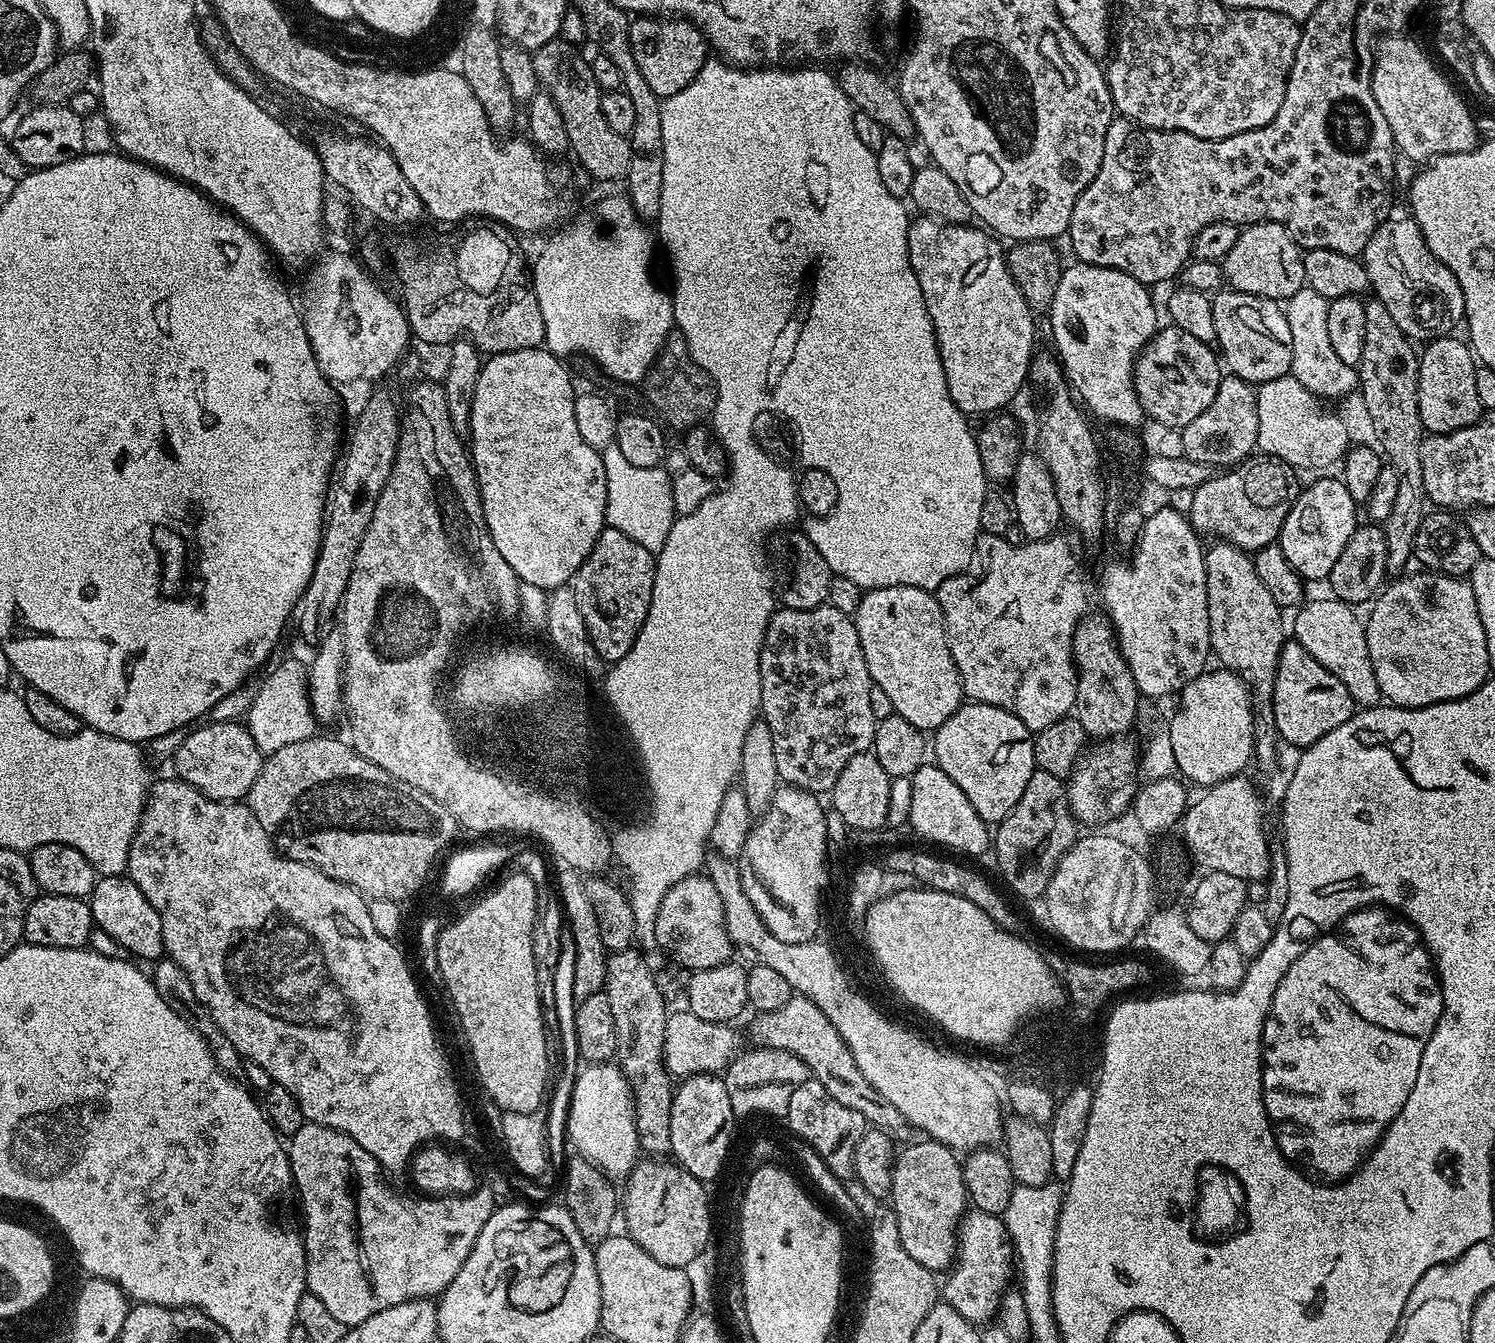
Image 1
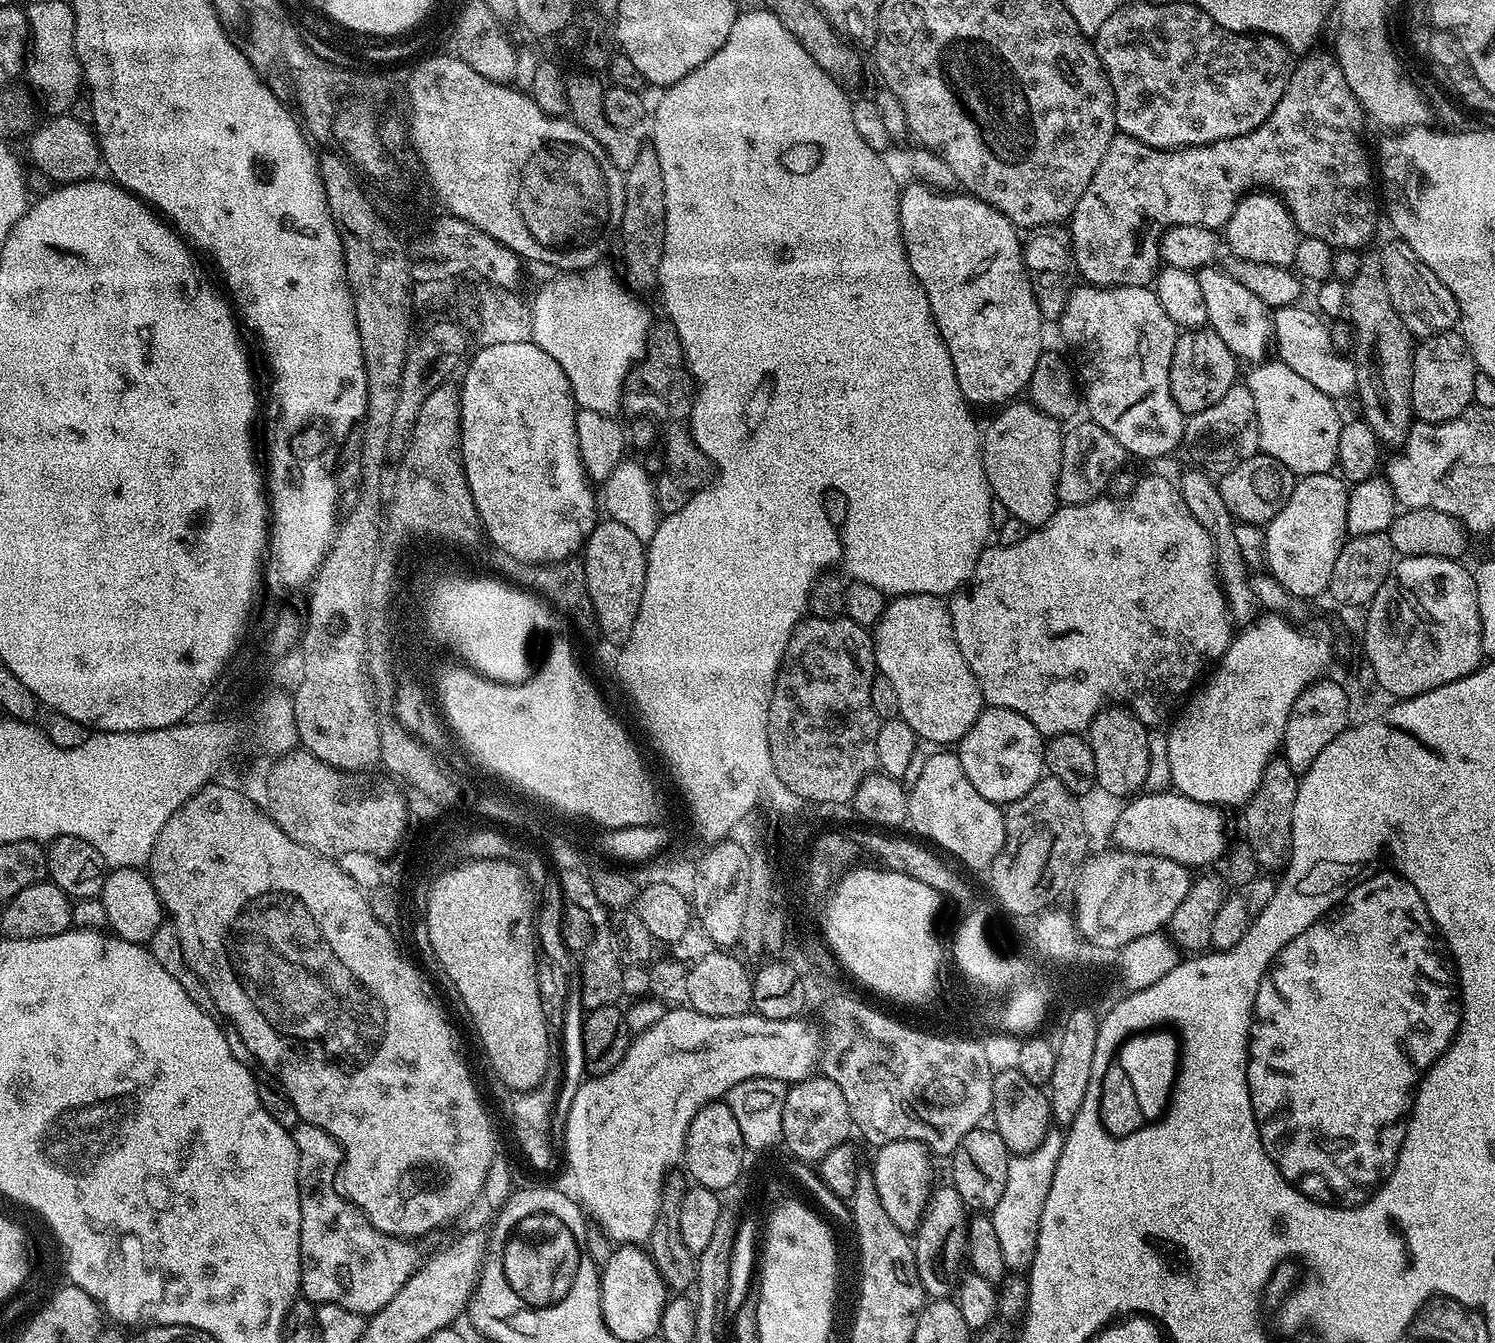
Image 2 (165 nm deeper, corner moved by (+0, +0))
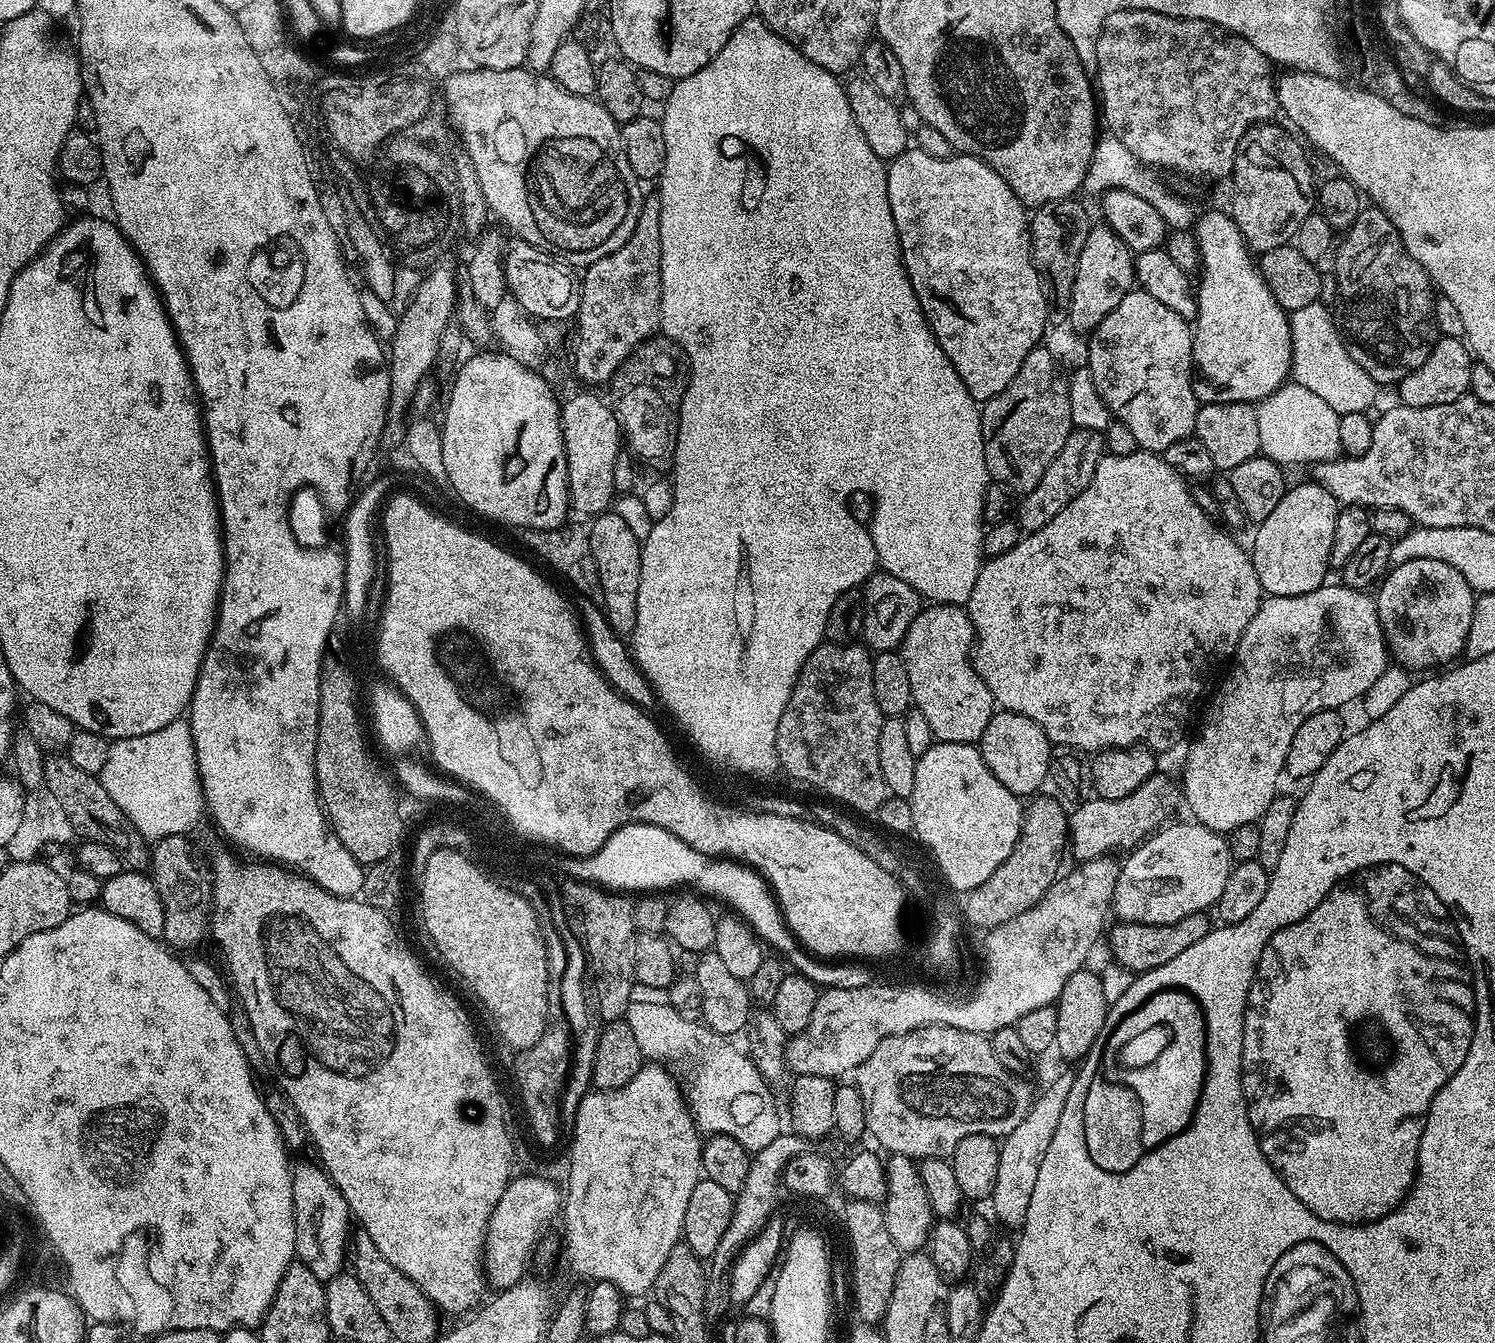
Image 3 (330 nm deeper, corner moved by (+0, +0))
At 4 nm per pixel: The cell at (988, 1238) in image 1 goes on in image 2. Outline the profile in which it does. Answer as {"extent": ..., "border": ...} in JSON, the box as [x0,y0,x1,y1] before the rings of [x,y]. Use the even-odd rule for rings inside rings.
{"extent":[912,1182,966,1298],"border":[[[944,1182],[944,1185],[933,1187],[928,1193],[928,1205],[924,1211],[924,1216],[917,1225],[914,1239],[912,1240],[912,1249],[914,1258],[918,1266],[918,1278],[922,1282],[925,1293],[932,1298],[944,1298],[950,1292],[950,1280],[948,1284],[948,1275],[951,1274],[952,1268],[962,1264],[962,1257],[965,1255],[965,1227],[966,1227],[966,1209],[958,1190],[953,1188],[951,1183]]]}

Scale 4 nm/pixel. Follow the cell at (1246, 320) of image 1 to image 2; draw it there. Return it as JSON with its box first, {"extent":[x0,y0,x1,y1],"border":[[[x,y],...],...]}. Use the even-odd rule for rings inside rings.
{"extent":[1196,266,1273,362],"border":[[[1209,266],[1201,268],[1196,273],[1198,287],[1206,301],[1206,314],[1208,315],[1207,327],[1226,342],[1226,346],[1241,361],[1252,360],[1260,362],[1269,355],[1270,341],[1273,339],[1273,317],[1270,310],[1258,298],[1258,294],[1246,290],[1246,286],[1234,282],[1230,274],[1223,267]]]}

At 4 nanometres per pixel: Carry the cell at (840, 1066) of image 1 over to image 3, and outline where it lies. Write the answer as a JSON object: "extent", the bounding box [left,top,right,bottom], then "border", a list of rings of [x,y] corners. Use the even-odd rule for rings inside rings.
{"extent":[854,1024,1034,1161],"border":[[[937,1024],[933,1028],[919,1028],[913,1032],[898,1034],[897,1036],[886,1038],[882,1042],[878,1042],[878,1050],[874,1050],[874,1054],[870,1054],[870,1058],[866,1058],[866,1062],[858,1065],[854,1073],[856,1089],[862,1094],[862,1102],[866,1106],[867,1135],[869,1137],[873,1136],[885,1148],[885,1153],[891,1154],[897,1152],[903,1156],[913,1157],[917,1161],[936,1156],[951,1157],[952,1151],[958,1146],[958,1142],[962,1142],[962,1138],[966,1138],[970,1134],[986,1134],[987,1136],[997,1138],[1008,1136],[1010,1130],[1014,1130],[1014,1126],[1018,1126],[1018,1122],[1022,1122],[1022,1118],[1026,1118],[1026,1114],[1034,1101],[1034,1091],[1032,1092],[1031,1086],[1024,1079],[1023,1075],[1008,1072],[1006,1066],[1002,1066],[1002,1062],[998,1062],[998,1058],[994,1058],[992,1045],[985,1037],[973,1032],[967,1032],[966,1030],[943,1028]]]}

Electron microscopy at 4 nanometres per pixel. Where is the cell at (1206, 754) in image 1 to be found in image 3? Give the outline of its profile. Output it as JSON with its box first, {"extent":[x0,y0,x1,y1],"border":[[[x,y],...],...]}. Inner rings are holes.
{"extent":[1182,582,1390,834],"border":[[[1325,582],[1321,584],[1318,590],[1310,590],[1310,594],[1268,596],[1261,599],[1258,614],[1254,614],[1254,618],[1250,618],[1250,626],[1246,626],[1246,630],[1236,647],[1234,657],[1236,665],[1233,666],[1228,680],[1222,681],[1220,689],[1213,694],[1212,701],[1208,704],[1208,717],[1205,718],[1204,725],[1201,726],[1200,733],[1197,734],[1196,741],[1193,742],[1192,749],[1189,750],[1188,757],[1184,760],[1182,800],[1186,808],[1188,804],[1189,810],[1196,815],[1193,816],[1195,823],[1206,826],[1215,832],[1227,834],[1238,830],[1238,826],[1259,822],[1266,806],[1270,806],[1272,799],[1278,795],[1276,783],[1279,782],[1280,776],[1285,775],[1286,754],[1290,750],[1290,742],[1294,742],[1294,734],[1298,734],[1298,726],[1302,726],[1302,722],[1306,722],[1306,718],[1310,718],[1310,714],[1343,709],[1343,704],[1348,704],[1351,700],[1366,695],[1383,678],[1384,671],[1388,668],[1388,660],[1390,664],[1390,653],[1387,639],[1378,618],[1375,599],[1368,595],[1367,591],[1359,588],[1348,588],[1343,582],[1336,582],[1336,584]]]}

